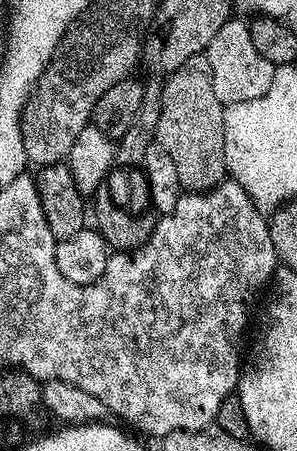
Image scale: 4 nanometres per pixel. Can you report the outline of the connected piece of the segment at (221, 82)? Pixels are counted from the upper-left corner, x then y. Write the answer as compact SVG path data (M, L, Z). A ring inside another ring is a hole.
M230 19L223 23L215 39L205 48L204 55L207 63L211 63L211 83L222 105L228 107L235 103L259 101L269 93L271 79L275 79L278 66L273 65L271 59L263 59L263 55L259 55L255 43L251 43L251 31L244 20Z

